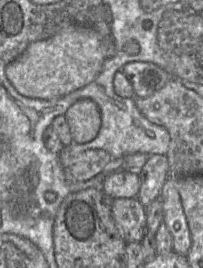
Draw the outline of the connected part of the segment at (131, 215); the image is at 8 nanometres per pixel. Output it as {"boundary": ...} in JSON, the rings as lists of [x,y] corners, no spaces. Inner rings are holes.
{"boundary":[[[137,198],[113,199],[111,214],[126,243],[141,243],[146,232],[146,214],[145,207]]]}

